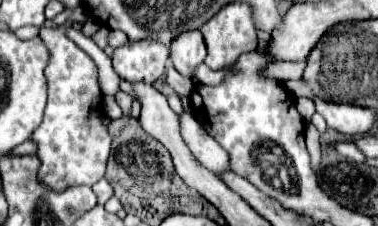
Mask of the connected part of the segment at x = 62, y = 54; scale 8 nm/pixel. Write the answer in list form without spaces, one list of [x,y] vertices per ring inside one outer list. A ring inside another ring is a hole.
[[[68,20],[60,28],[40,28],[40,38],[46,42],[50,52],[50,62],[44,72],[48,80],[48,104],[44,110],[44,120],[34,130],[30,140],[36,144],[36,156],[40,160],[38,180],[46,190],[54,192],[80,184],[96,184],[104,176],[112,142],[104,126],[98,66],[66,36],[70,26],[72,22]]]

